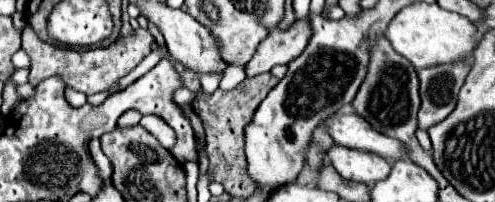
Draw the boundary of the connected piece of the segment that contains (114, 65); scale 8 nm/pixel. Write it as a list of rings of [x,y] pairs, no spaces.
[[[26,24],[26,28],[22,30],[22,50],[32,60],[30,84],[40,84],[42,80],[58,74],[62,76],[66,86],[72,86],[84,94],[96,94],[96,92],[114,94],[118,80],[132,70],[132,56],[148,56],[152,52],[152,42],[136,44],[136,30],[134,30],[134,34],[124,36],[106,48],[64,48],[64,46],[40,40],[32,32],[30,24]]]

